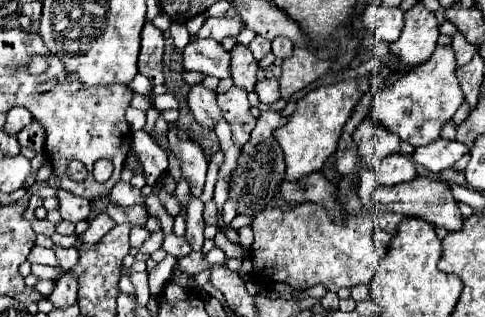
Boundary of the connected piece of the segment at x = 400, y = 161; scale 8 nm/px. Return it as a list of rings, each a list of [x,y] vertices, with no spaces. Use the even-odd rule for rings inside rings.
[[[391,154],[383,158],[377,168],[377,182],[385,186],[407,182],[407,180],[413,180],[415,176],[417,176],[417,170],[413,162],[403,154]]]

